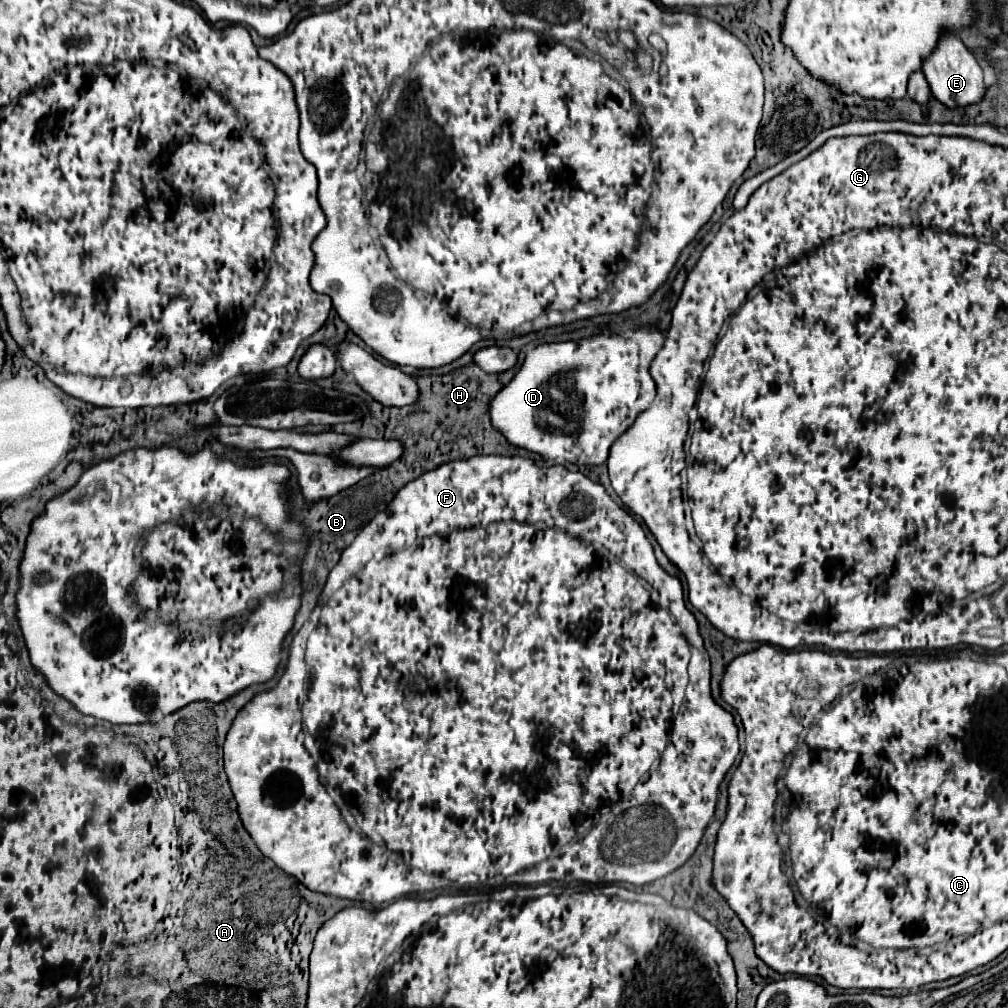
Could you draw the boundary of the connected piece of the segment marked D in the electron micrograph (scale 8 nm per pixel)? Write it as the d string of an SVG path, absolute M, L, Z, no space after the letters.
M641 328L633 334L599 334L581 342L543 344L531 350L515 378L491 402L491 422L511 444L537 452L543 460L565 460L573 464L605 464L611 444L635 422L637 414L647 410L655 398L655 382L649 376L649 364L663 346L665 336L653 328Z

